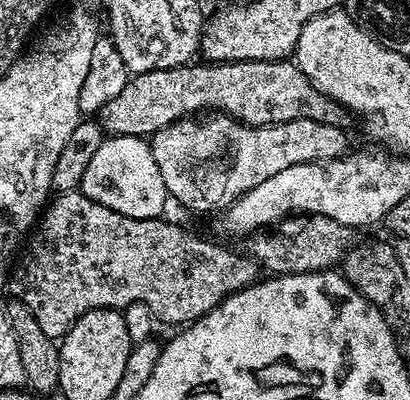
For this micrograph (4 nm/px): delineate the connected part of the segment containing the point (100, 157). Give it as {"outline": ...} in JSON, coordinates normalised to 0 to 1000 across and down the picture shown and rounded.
{"outline":[[[337,340],[259,343],[217,403],[193,475],[222,503],[327,548],[388,545],[412,505],[407,468],[373,400],[366,358]]]}

